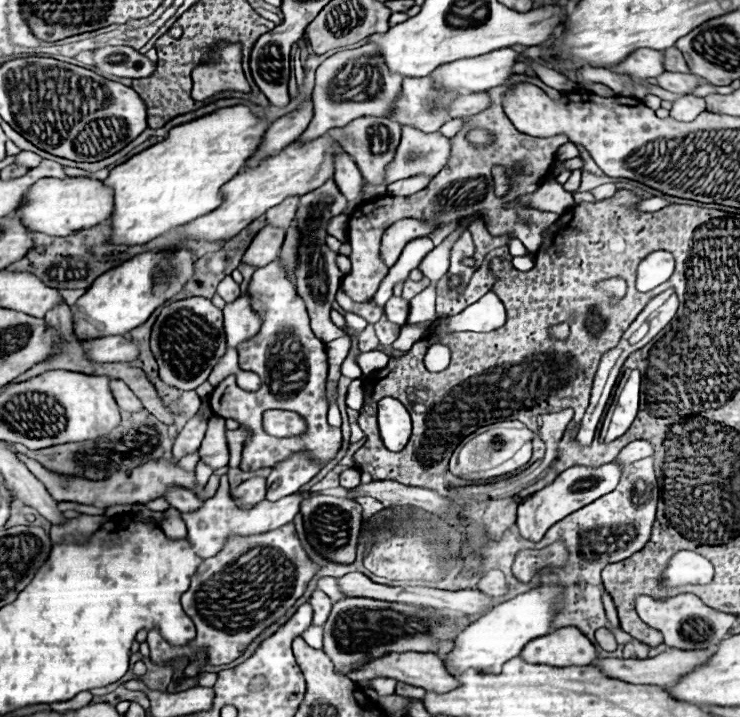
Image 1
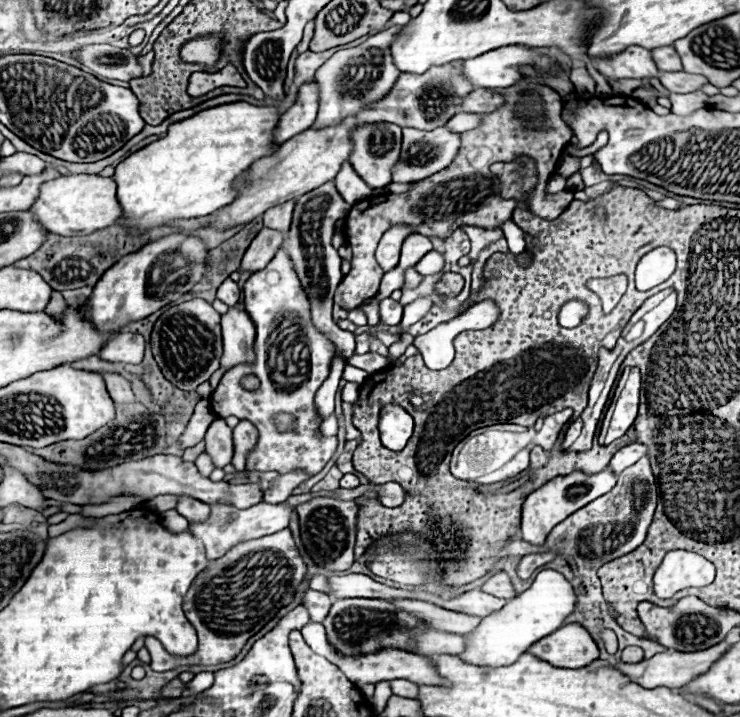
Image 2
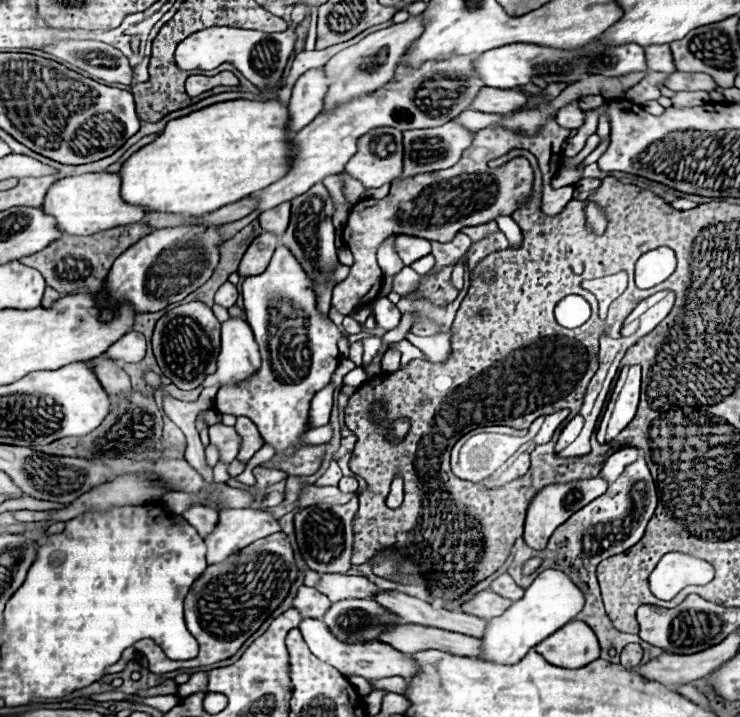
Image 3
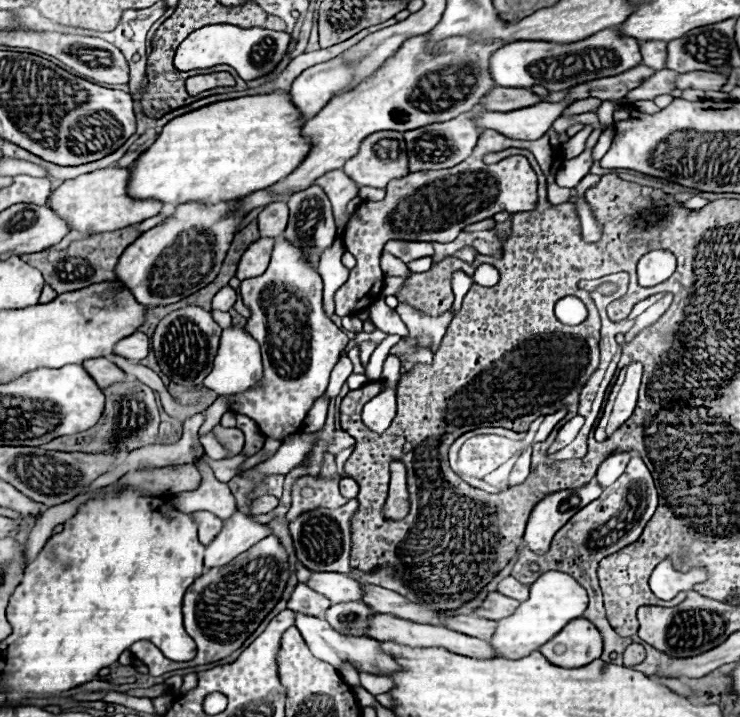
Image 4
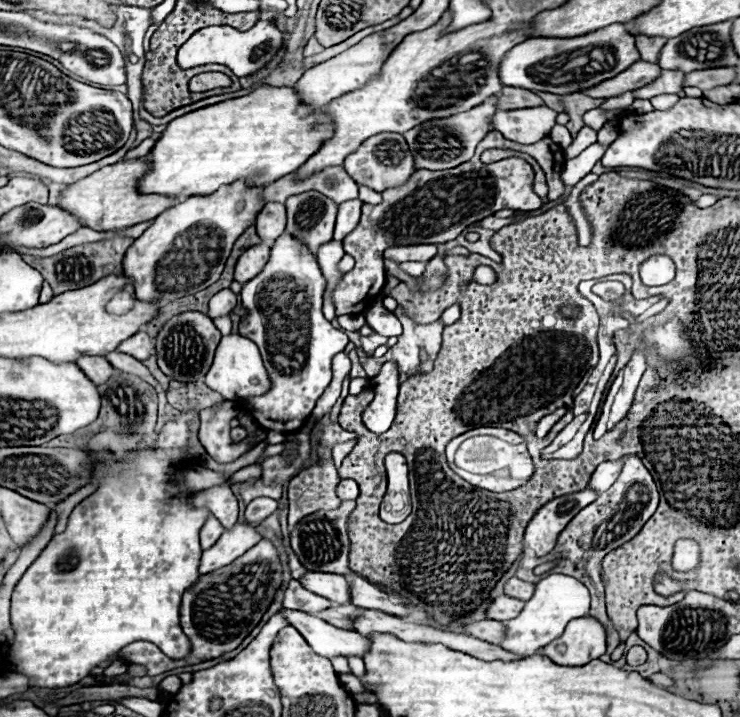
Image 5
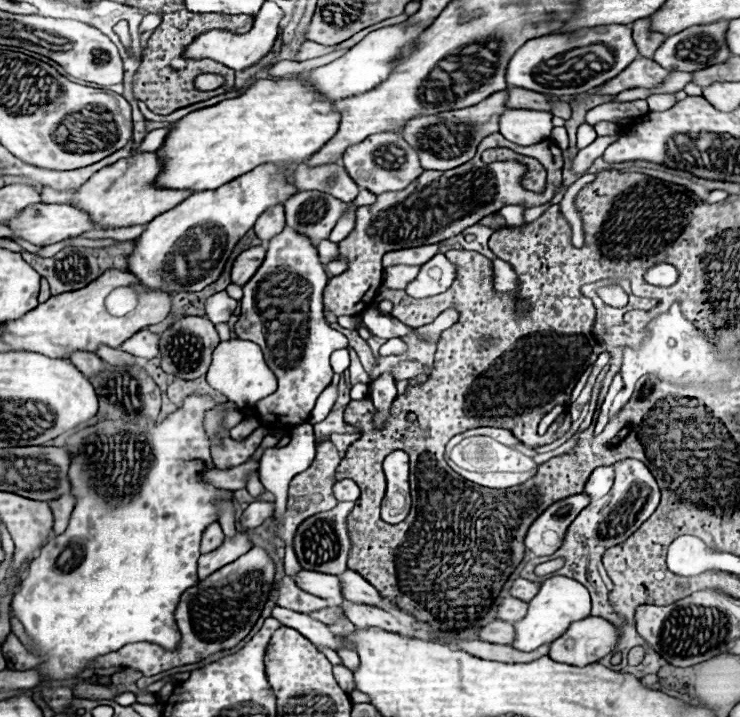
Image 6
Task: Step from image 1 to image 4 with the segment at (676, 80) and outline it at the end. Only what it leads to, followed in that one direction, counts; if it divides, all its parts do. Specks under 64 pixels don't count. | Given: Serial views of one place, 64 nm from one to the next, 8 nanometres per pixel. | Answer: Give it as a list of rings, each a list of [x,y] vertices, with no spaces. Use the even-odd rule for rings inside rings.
[[[688,72],[688,76],[678,76],[676,78],[676,88],[678,90],[720,90],[724,86],[724,76],[714,74],[714,72]]]

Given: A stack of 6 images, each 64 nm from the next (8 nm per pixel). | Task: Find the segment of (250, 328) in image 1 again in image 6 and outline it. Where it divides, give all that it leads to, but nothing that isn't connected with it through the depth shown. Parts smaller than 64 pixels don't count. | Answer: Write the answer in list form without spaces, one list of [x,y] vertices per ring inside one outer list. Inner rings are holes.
[[[240,338],[224,340],[214,350],[212,366],[206,374],[206,382],[242,410],[254,410],[258,400],[262,400],[264,396],[270,396],[276,390],[276,378],[266,366],[260,346],[248,340],[240,340]]]

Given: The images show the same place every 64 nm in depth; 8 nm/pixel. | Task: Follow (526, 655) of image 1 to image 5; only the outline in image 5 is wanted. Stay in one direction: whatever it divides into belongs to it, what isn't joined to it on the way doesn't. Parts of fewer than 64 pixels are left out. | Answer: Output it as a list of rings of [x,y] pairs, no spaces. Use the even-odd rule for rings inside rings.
[[[576,618],[566,626],[560,638],[552,640],[552,644],[546,644],[542,648],[542,654],[560,666],[584,666],[606,654],[606,630],[592,618]]]

